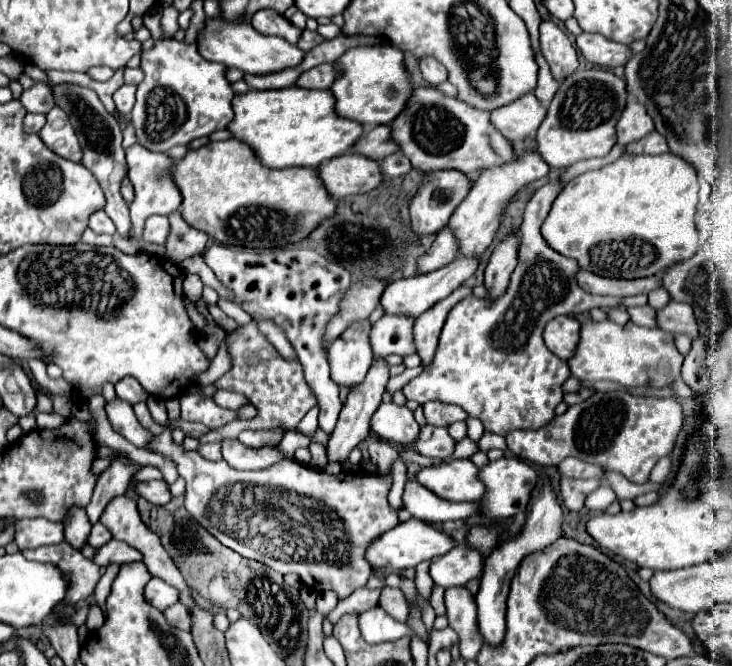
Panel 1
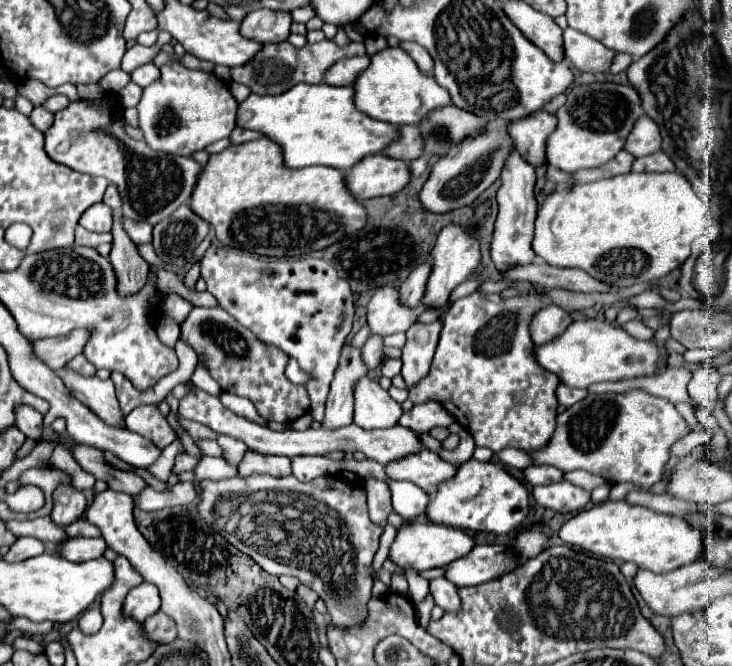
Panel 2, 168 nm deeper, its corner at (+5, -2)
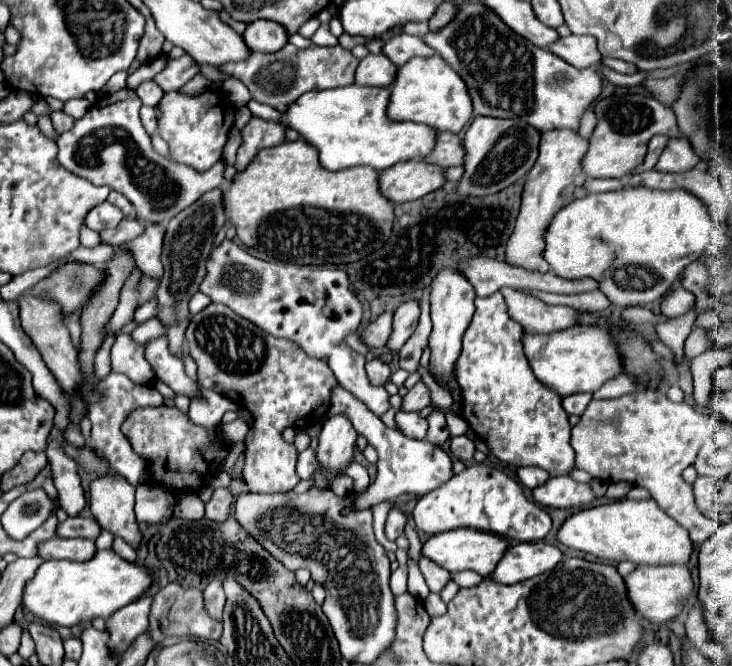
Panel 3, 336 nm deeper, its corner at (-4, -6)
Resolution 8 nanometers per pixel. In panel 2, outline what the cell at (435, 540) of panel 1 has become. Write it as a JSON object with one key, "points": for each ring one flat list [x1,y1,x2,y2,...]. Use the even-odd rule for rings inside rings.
{"points":[[415,522,415,524,403,524,397,532,395,542,391,544,389,558,401,566,401,568,415,568,415,570,431,570,439,566,449,566,455,558,467,556,475,546,475,540,461,528,449,528,443,524,431,524,431,522]]}

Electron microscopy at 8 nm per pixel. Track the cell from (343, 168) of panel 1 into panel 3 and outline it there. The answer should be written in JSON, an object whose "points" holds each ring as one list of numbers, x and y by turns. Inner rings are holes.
{"points":[[408,160,380,170,378,190,390,202,410,202,438,190,444,184,442,168,422,160]]}

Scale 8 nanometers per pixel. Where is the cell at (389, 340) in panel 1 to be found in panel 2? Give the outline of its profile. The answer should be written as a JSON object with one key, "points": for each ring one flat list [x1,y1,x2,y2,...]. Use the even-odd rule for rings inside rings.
{"points":[[369,336,369,340,361,348,361,358,369,370,377,368,383,362,383,340]]}

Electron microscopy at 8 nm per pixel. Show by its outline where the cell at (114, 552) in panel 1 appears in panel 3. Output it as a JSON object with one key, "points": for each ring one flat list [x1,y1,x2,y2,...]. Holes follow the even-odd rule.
{"points":[[52,538,42,542,38,548,38,556,42,560,72,560,72,562,86,562,92,560,96,554,94,540,84,538]]}

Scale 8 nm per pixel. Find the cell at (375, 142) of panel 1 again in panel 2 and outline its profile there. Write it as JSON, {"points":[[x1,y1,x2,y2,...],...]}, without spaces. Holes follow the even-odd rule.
{"points":[[401,126,399,132,403,134,403,138,399,138,399,142,393,142,385,150,385,156,405,160,405,162,411,162,411,160,419,158,423,154,421,130,417,126]]}

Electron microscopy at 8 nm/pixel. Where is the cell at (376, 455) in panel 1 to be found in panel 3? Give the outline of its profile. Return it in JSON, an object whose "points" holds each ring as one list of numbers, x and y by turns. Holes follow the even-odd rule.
{"points":[[392,506,392,510,388,512,388,518,386,518,386,526,384,526,386,538,394,542,400,534,404,534,404,526,406,526,406,514]]}

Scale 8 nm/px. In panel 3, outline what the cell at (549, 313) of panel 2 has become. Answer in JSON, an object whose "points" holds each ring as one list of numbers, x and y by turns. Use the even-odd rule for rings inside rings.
{"points":[[514,288,500,290,506,298,510,316,532,334,552,334,578,324,580,312,568,306,548,306,536,296,518,292]]}

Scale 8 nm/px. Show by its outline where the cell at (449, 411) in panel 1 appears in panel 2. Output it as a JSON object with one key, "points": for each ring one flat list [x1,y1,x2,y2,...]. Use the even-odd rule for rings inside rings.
{"points":[[439,402,415,404,409,412,403,412,399,426,405,426,413,432,429,432,435,426,451,426,455,420]]}

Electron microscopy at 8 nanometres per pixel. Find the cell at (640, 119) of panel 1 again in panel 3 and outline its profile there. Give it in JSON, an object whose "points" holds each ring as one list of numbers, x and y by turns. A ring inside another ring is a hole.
{"points":[[670,138,664,154,656,162,656,170,662,172,684,172,698,164,698,156,692,152,692,146,686,138]]}

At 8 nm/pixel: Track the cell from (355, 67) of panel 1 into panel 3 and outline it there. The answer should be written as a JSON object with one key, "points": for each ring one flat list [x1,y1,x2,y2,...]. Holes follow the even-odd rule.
{"points":[[434,54,432,58,410,58,404,66,398,66,386,114,398,122,412,120,456,134,470,120,472,102,460,76,438,54]]}

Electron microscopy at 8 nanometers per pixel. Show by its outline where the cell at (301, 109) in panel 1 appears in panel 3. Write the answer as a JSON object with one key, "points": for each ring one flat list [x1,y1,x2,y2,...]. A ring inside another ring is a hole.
{"points":[[344,86,332,90,312,90,302,94,286,112,280,112,268,104,256,100,248,102,252,116,278,122,300,134,304,142,318,150,320,166,326,170,344,170,352,166,372,166,374,170,384,170,396,162,422,158,432,152,436,130,426,124,416,122,394,122,386,116,388,88,368,88,368,86]]}

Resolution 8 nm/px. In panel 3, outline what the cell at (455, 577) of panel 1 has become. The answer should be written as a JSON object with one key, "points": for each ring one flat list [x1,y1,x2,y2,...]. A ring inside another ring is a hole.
{"points":[[520,542,510,546,494,572,484,580,500,584,516,584,534,578,546,570,552,570,562,560,562,552,546,542]]}

